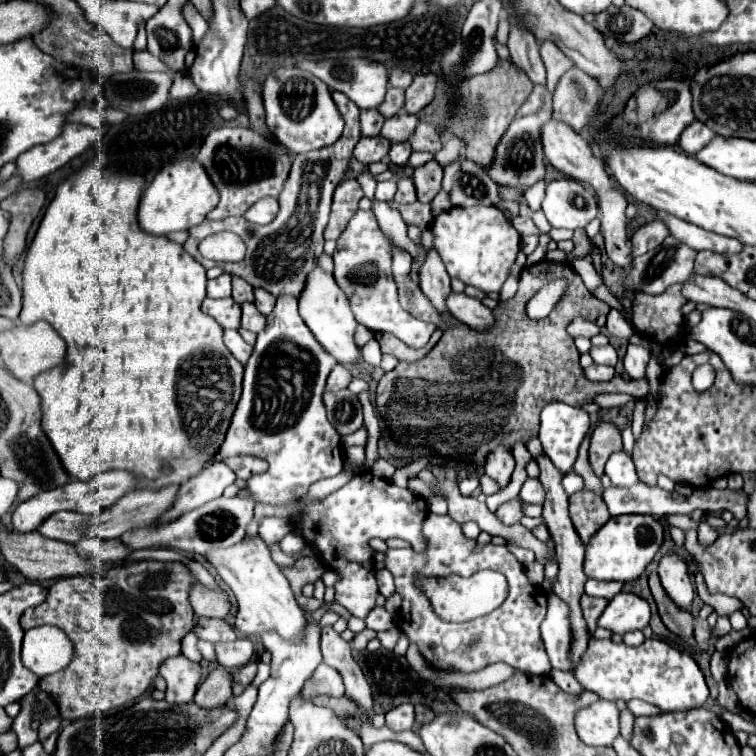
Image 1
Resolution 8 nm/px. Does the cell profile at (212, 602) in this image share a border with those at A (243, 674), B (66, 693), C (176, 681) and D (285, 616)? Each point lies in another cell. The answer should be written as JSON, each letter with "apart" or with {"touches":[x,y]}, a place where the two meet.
{"A":"apart","B":{"touches":[189,601]},"C":"apart","D":{"touches":[230,593]}}

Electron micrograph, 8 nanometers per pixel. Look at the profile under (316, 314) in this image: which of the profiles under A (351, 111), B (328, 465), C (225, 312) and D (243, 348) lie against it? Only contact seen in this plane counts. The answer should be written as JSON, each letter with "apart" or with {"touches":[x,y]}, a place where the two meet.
{"A":{"touches":[304,280]},"B":{"touches":[313,333]},"C":"apart","D":"apart"}

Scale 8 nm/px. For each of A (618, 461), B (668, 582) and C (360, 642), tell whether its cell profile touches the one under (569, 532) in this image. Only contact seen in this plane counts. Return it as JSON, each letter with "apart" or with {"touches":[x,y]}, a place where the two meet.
{"A":"apart","B":"apart","C":"apart"}

